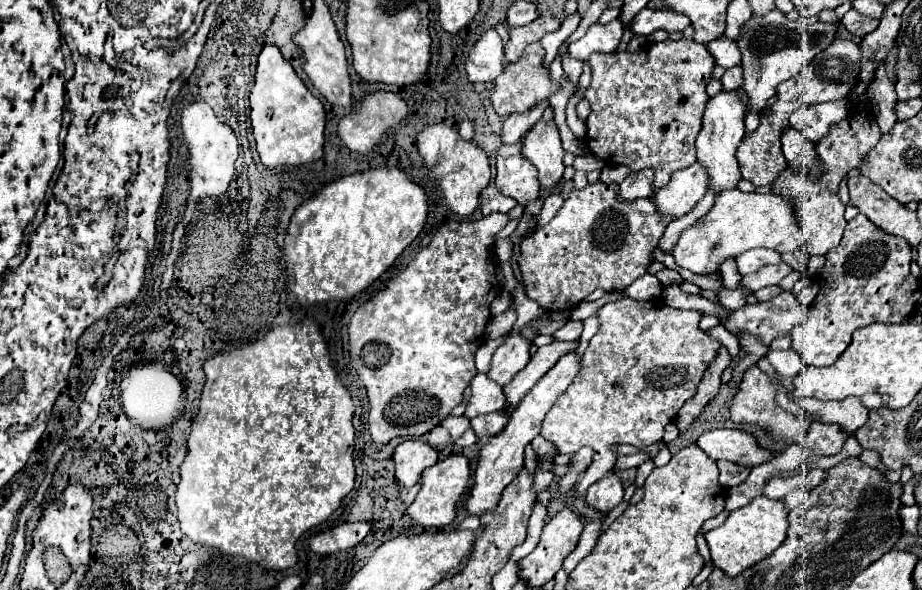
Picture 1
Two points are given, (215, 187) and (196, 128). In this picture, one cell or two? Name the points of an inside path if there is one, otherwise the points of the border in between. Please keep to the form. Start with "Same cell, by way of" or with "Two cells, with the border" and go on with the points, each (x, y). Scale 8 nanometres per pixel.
Same cell, by way of (208, 156)

